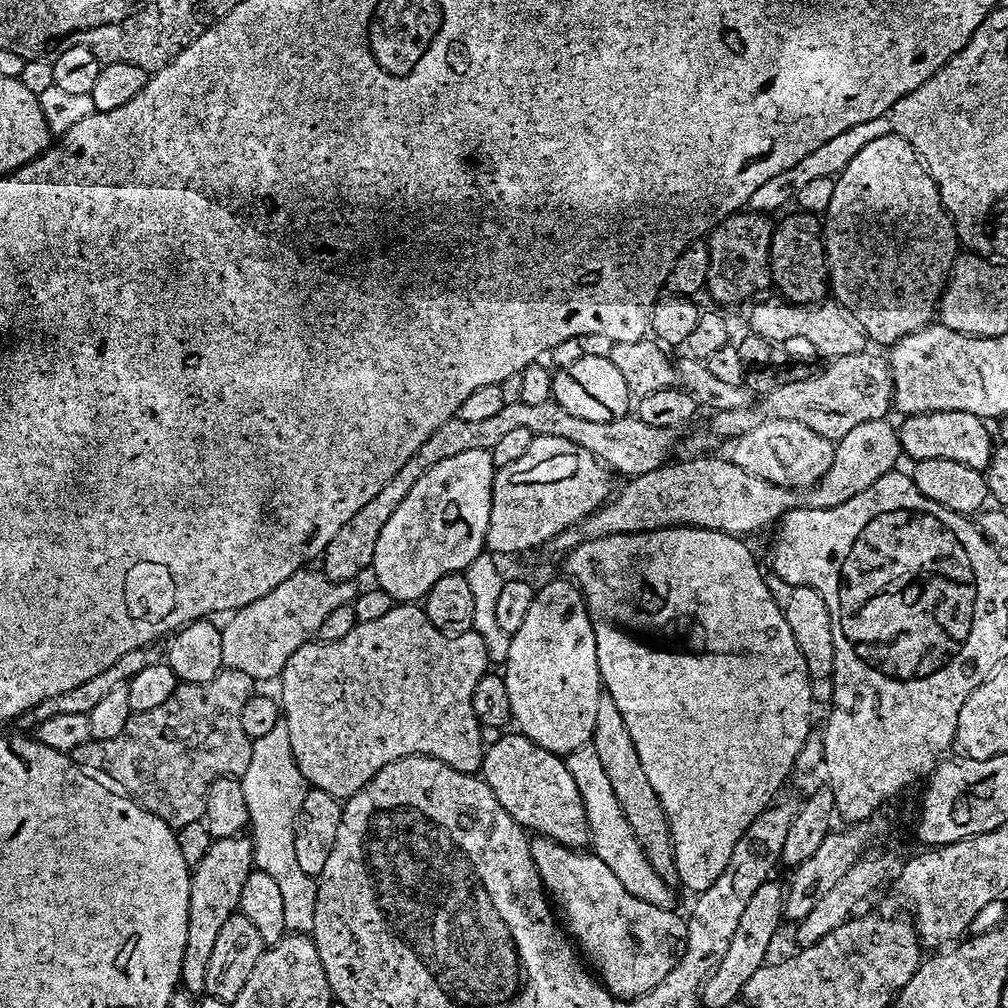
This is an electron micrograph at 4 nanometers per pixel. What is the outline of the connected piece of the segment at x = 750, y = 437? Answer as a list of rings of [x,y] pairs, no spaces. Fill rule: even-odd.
[[[782,420],[763,422],[762,426],[732,440],[730,447],[730,459],[734,466],[742,466],[746,474],[754,474],[789,490],[803,490],[818,484],[830,470],[836,453],[833,441],[820,437],[798,422]]]

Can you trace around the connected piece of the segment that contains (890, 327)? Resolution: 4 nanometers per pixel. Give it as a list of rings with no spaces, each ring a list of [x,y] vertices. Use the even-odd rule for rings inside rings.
[[[889,134],[882,138],[874,138],[874,142],[869,142],[867,146],[862,146],[854,158],[840,171],[840,175],[835,177],[836,185],[834,194],[830,197],[830,206],[822,214],[822,239],[824,242],[824,259],[828,266],[828,282],[831,295],[835,303],[844,308],[860,325],[865,337],[876,344],[891,346],[897,340],[901,340],[906,334],[914,334],[914,330],[926,328],[933,323],[938,312],[940,294],[944,290],[944,285],[948,282],[948,274],[952,271],[958,255],[958,241],[956,238],[956,227],[948,216],[947,210],[942,206],[938,186],[934,178],[925,170],[924,163],[916,156],[916,151],[900,136]]]

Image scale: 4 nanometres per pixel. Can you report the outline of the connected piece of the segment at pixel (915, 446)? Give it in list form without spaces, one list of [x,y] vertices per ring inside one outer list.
[[[958,410],[949,412],[919,412],[913,416],[905,415],[901,424],[898,424],[900,434],[900,450],[909,461],[915,462],[926,458],[950,458],[950,462],[962,462],[962,466],[971,468],[987,469],[992,450],[994,447],[994,436],[988,433],[988,428],[981,417],[974,414],[966,414]]]

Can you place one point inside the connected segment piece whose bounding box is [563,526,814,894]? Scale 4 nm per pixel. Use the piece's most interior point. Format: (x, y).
(696, 655)

